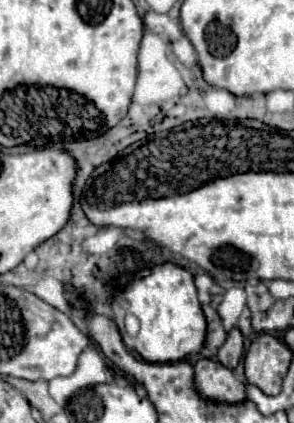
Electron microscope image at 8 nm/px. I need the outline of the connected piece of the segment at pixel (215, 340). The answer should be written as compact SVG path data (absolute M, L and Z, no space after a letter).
M204 305L202 311L204 311L204 317L206 317L206 343L204 343L204 347L218 349L226 339L226 331L222 327L222 321L210 305Z

